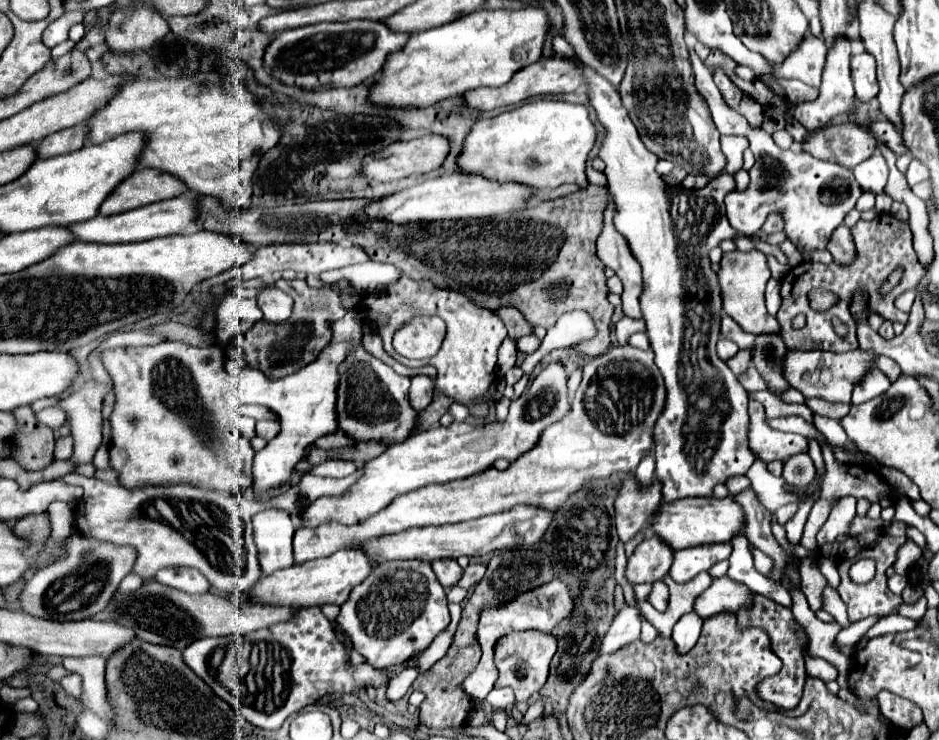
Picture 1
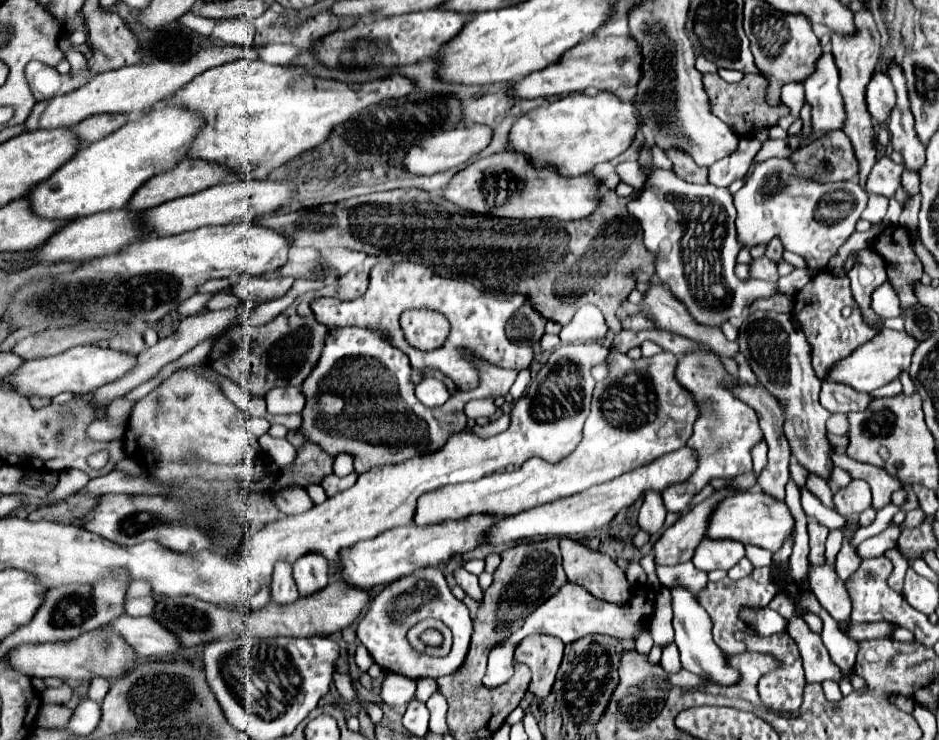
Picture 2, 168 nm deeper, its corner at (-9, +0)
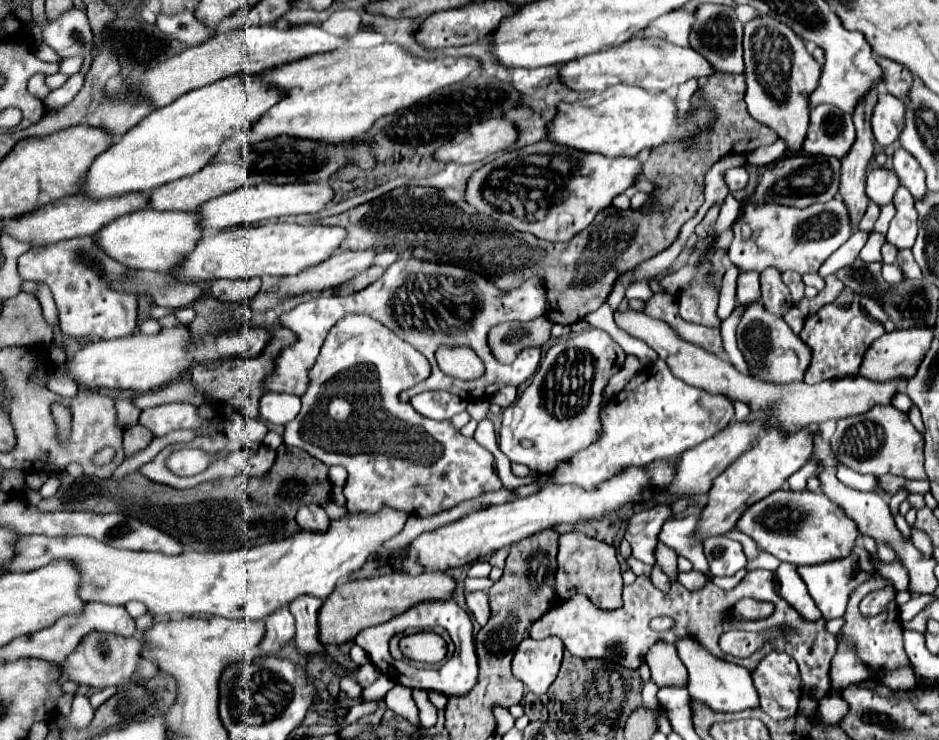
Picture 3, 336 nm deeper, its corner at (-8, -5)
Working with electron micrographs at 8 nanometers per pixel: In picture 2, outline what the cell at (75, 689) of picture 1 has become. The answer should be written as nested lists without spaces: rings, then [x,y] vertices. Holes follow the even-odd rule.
[[[105,677],[91,679],[91,683],[89,683],[89,699],[101,703],[103,697],[107,695],[107,691],[109,691],[109,681]]]

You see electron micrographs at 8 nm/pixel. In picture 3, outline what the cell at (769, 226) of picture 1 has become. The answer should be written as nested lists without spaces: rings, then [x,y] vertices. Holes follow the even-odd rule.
[[[768,268],[764,274],[760,274],[760,284],[762,284],[764,308],[782,318],[792,308],[792,296],[788,286],[782,282],[778,270]]]

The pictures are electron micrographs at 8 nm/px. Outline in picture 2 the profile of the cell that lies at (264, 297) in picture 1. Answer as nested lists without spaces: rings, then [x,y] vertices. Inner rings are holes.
[[[241,275],[235,293],[245,301],[261,303],[261,299],[275,301],[283,297],[293,285],[293,277],[277,277],[277,279],[265,279],[265,277],[251,277]]]

